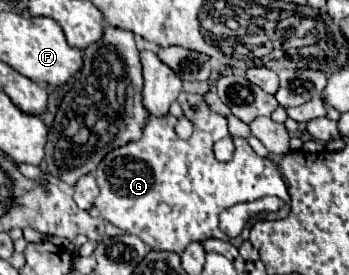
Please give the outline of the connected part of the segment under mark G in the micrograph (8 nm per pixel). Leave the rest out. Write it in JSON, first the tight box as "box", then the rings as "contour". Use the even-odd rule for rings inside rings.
{"box":[94,93,290,253],"contour":[[[180,93],[178,95],[178,103],[182,105],[184,117],[190,119],[194,123],[194,133],[190,139],[178,139],[174,133],[174,125],[176,125],[176,117],[174,115],[166,115],[166,117],[148,117],[148,123],[142,129],[142,137],[138,141],[126,143],[124,147],[112,149],[102,163],[96,169],[96,181],[100,187],[100,195],[94,203],[94,207],[100,211],[100,217],[106,219],[108,223],[116,225],[118,229],[132,233],[136,237],[140,237],[148,247],[152,247],[154,251],[172,251],[172,253],[182,253],[186,249],[188,243],[192,241],[204,241],[210,237],[222,239],[222,241],[230,241],[232,245],[240,247],[240,243],[244,241],[244,237],[232,239],[226,233],[220,231],[218,227],[218,215],[226,209],[232,207],[236,203],[244,203],[244,201],[256,201],[260,197],[266,195],[276,195],[280,197],[286,205],[278,211],[278,213],[270,213],[270,217],[266,219],[284,219],[290,213],[290,195],[286,189],[286,183],[278,171],[278,167],[264,157],[258,157],[252,147],[248,145],[246,139],[234,139],[234,157],[228,163],[220,163],[214,157],[212,145],[224,137],[228,137],[228,121],[226,117],[212,113],[210,107],[204,103],[202,95],[192,95],[192,93]],[[192,105],[198,107],[198,111],[192,111]]]}

